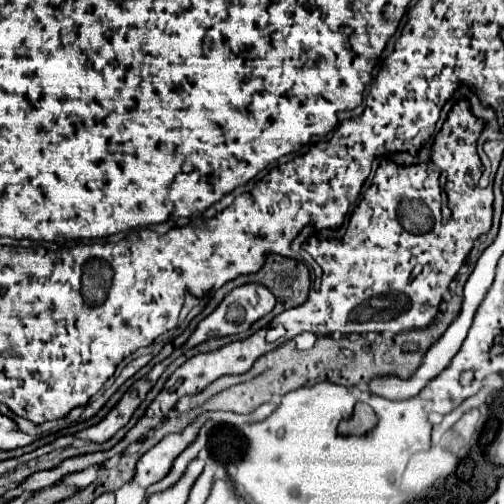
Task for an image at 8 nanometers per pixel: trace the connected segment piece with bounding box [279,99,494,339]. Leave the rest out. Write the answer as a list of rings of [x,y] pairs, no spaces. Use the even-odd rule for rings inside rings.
[[[461,99],[451,109],[447,121],[443,123],[443,129],[435,137],[429,165],[401,167],[389,159],[383,159],[375,171],[371,187],[363,193],[363,199],[349,217],[343,239],[323,239],[318,232],[312,232],[304,242],[304,249],[323,269],[321,289],[318,292],[311,286],[307,303],[295,309],[287,309],[279,315],[279,323],[287,327],[287,339],[293,339],[303,331],[315,335],[331,335],[335,331],[343,335],[383,331],[399,333],[415,327],[427,327],[435,319],[439,303],[449,289],[449,283],[455,279],[457,271],[467,259],[469,251],[473,249],[475,239],[487,233],[493,223],[493,184],[486,188],[477,187],[483,173],[483,165],[477,155],[477,139],[481,131],[483,121],[477,119],[471,113],[469,103]],[[439,171],[447,171],[447,203],[449,199],[453,199],[449,203],[451,223],[443,223],[439,213]],[[427,215],[433,215],[433,227],[419,227],[431,223],[427,221]]]

